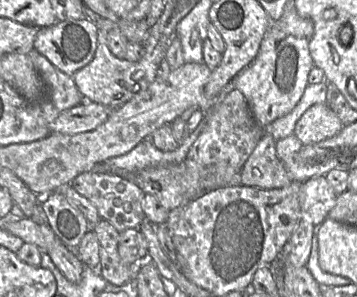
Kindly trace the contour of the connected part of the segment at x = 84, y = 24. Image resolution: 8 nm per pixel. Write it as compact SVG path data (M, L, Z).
M89 19L56 21L50 27L39 28L33 48L46 57L56 68L70 77L86 66L96 51L98 29Z

